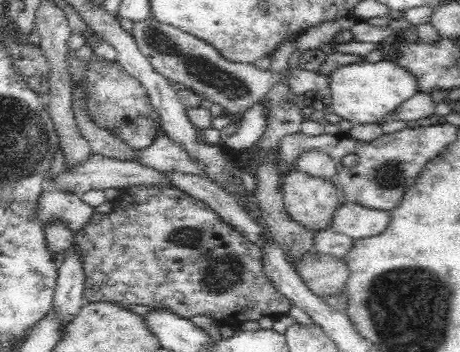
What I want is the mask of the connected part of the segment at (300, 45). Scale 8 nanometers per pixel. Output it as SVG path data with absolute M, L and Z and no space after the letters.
M338 17L337 19L327 20L311 28L307 28L305 32L301 32L296 37L295 49L305 51L309 49L319 49L322 44L333 42L333 38L341 30L351 30L355 26L355 20L350 17Z

